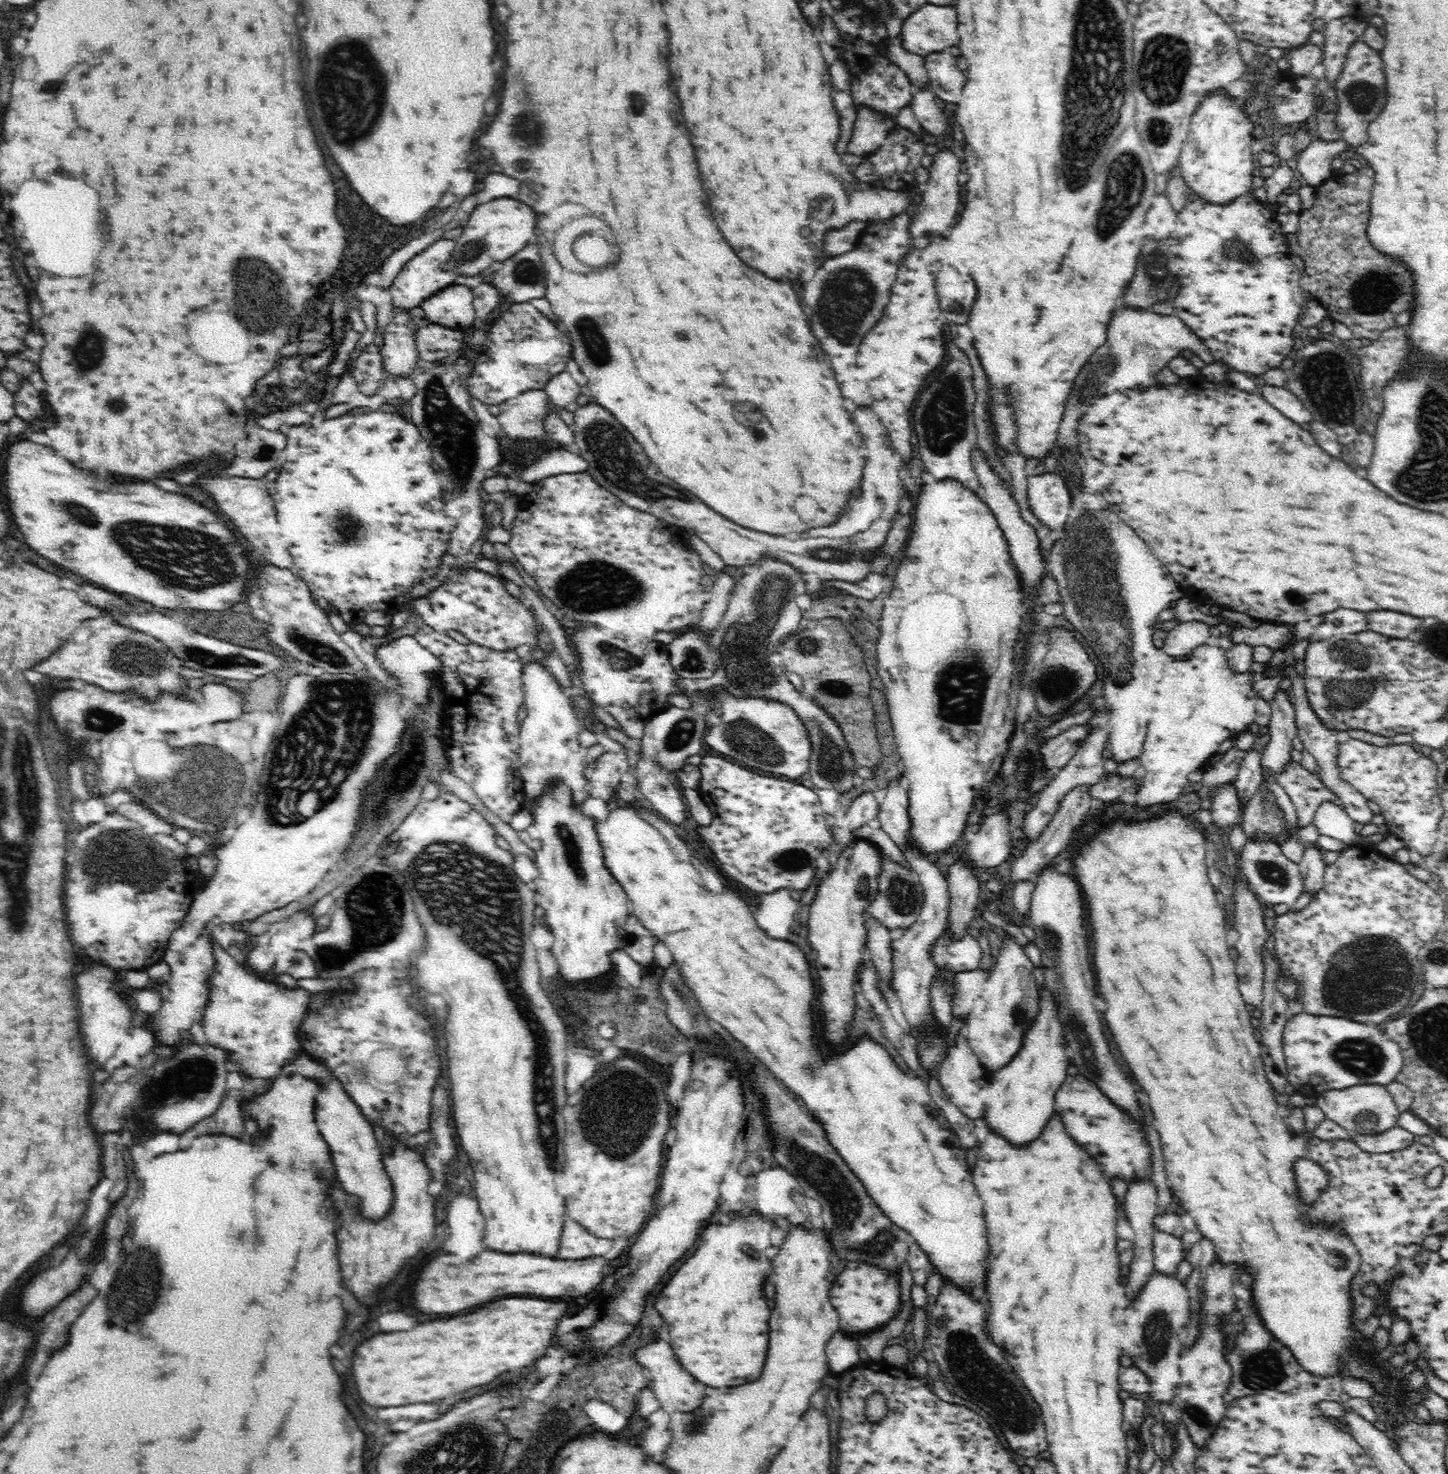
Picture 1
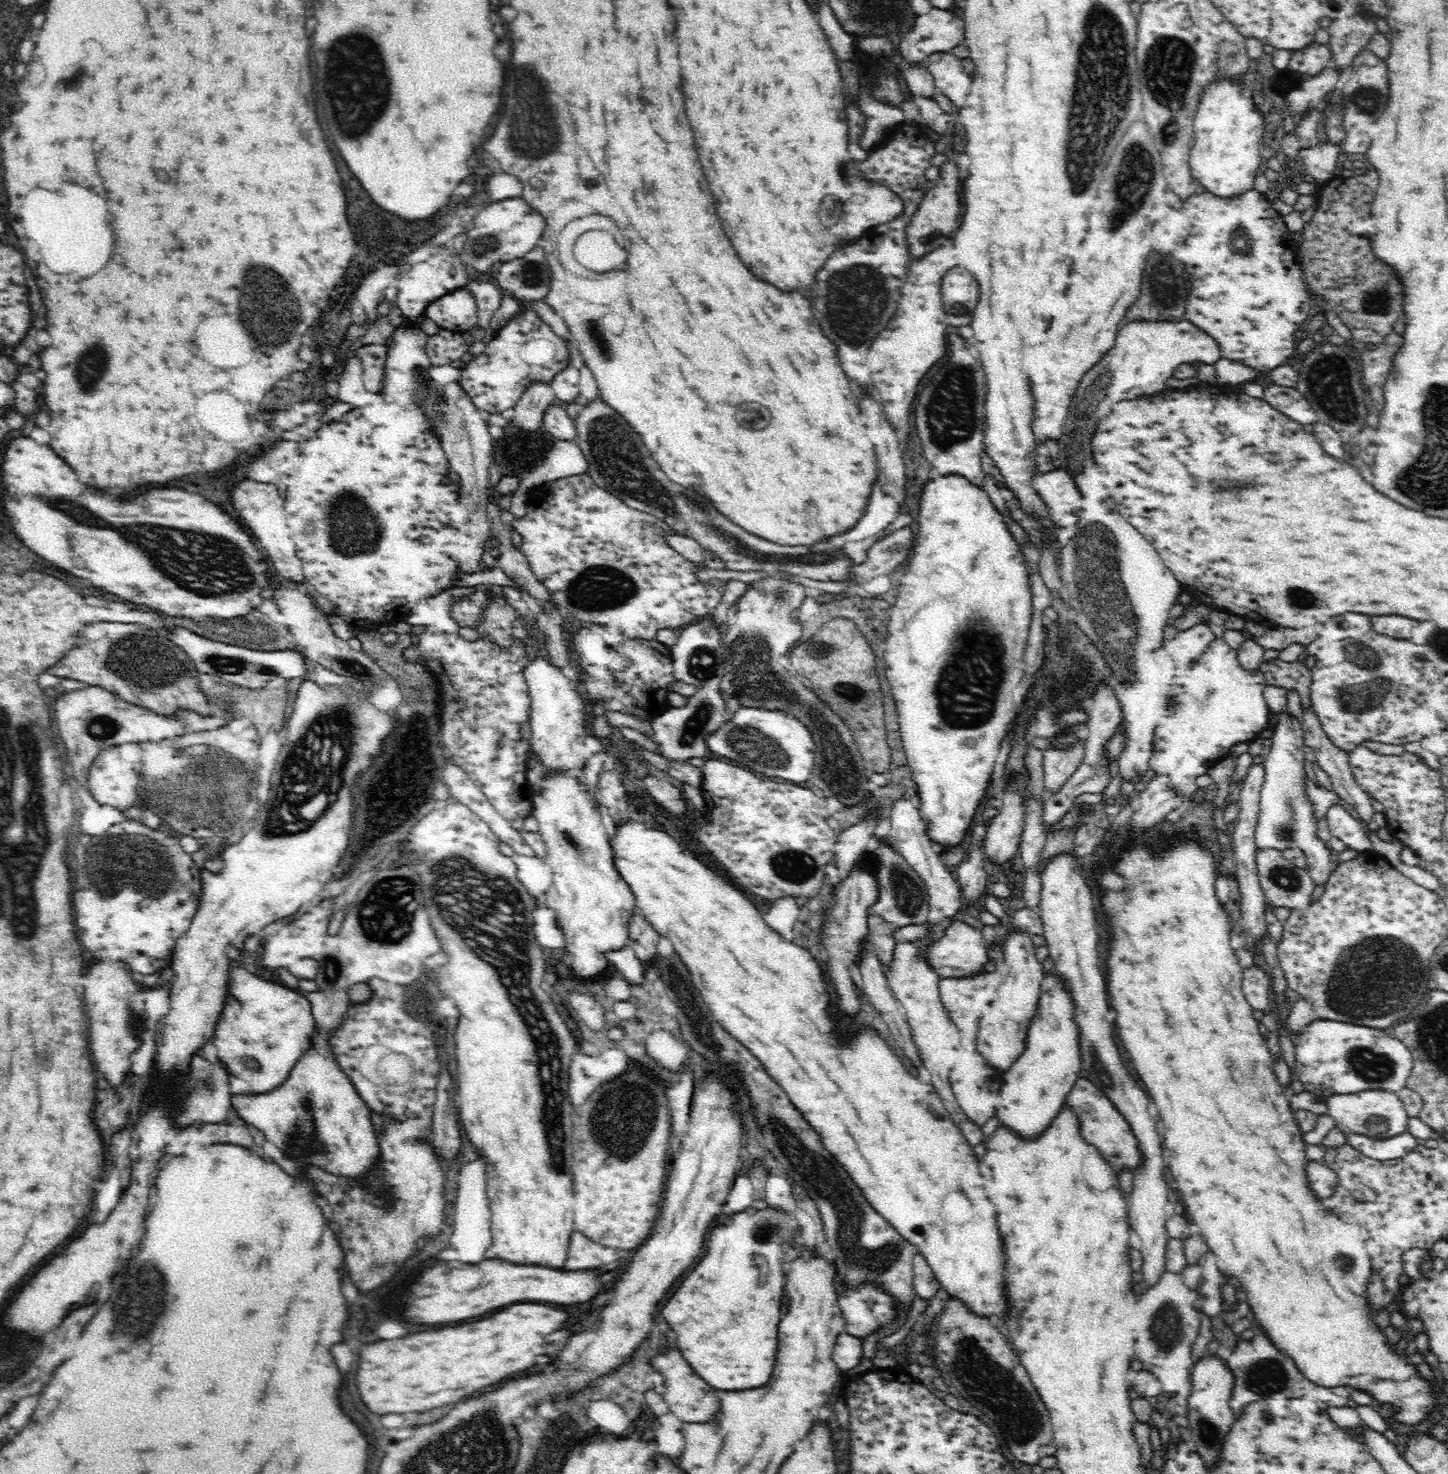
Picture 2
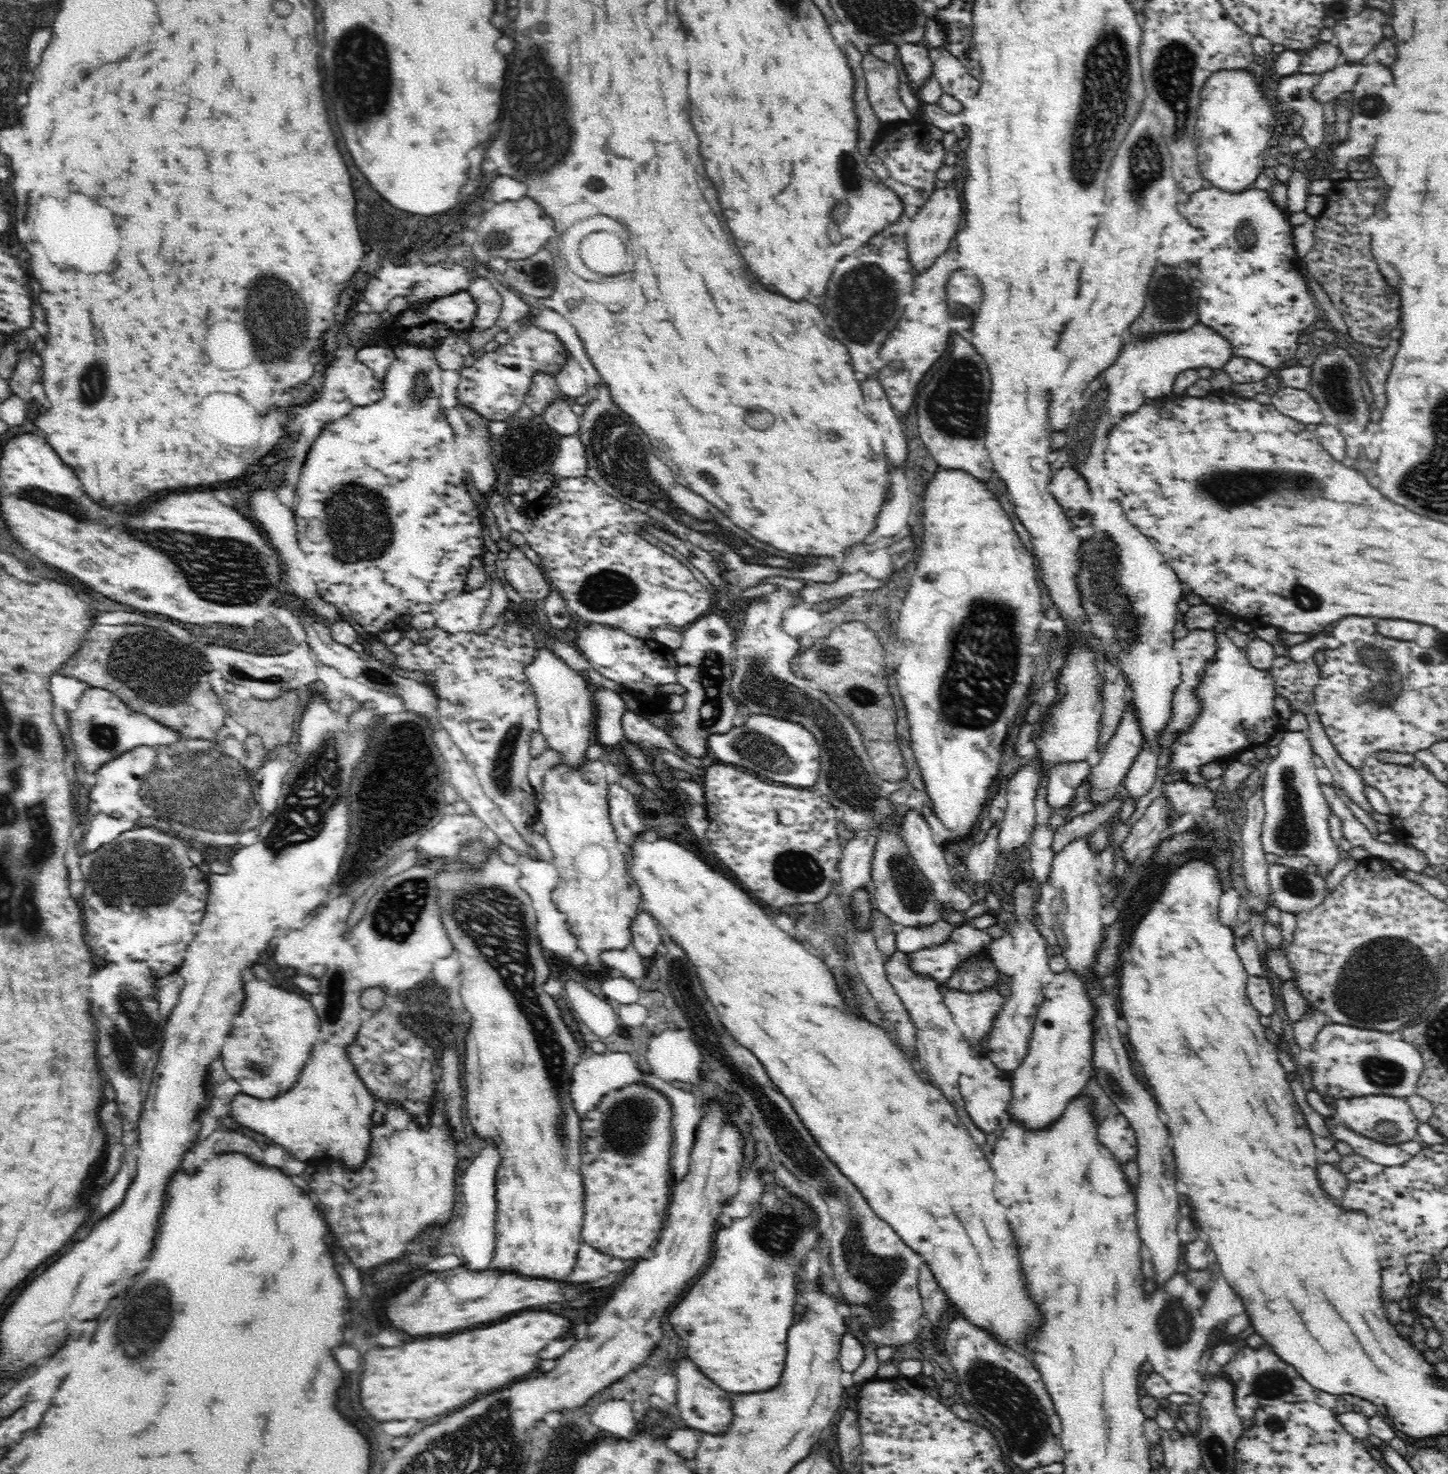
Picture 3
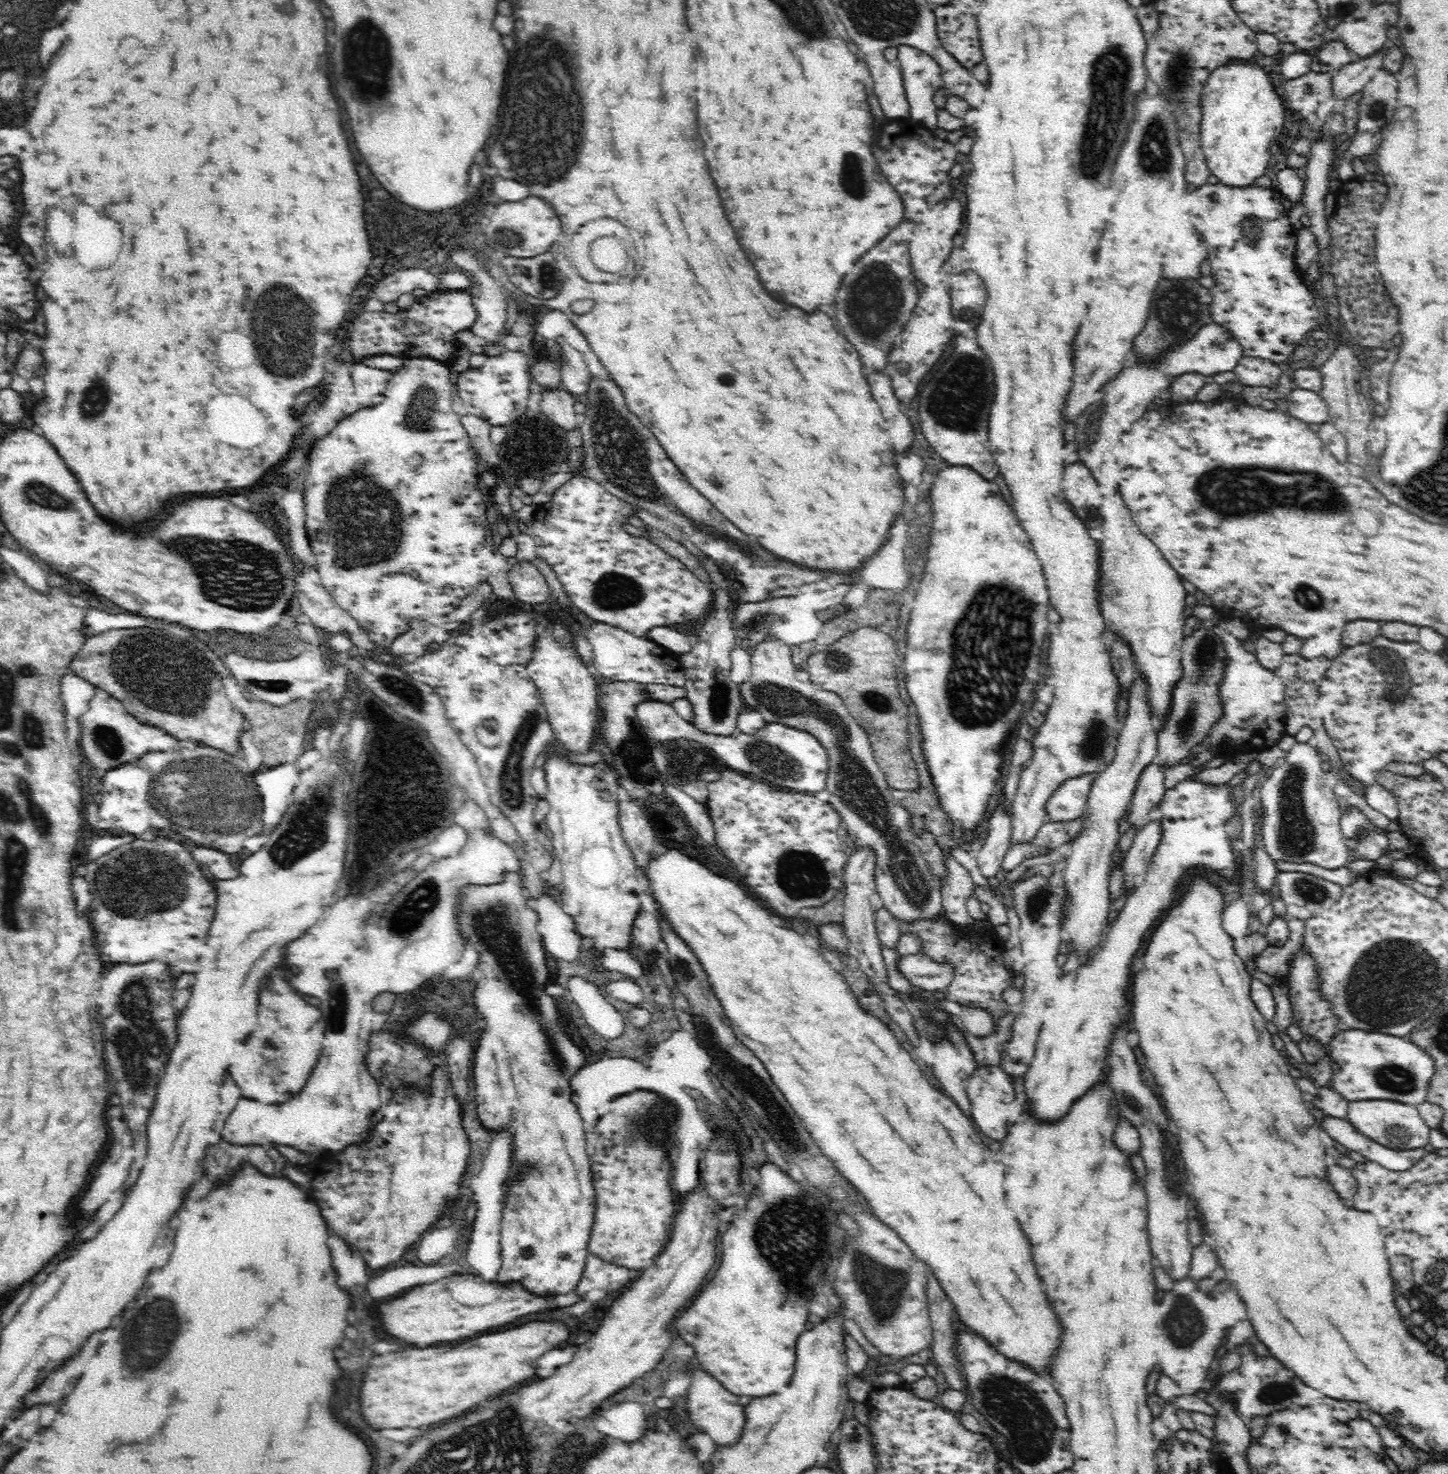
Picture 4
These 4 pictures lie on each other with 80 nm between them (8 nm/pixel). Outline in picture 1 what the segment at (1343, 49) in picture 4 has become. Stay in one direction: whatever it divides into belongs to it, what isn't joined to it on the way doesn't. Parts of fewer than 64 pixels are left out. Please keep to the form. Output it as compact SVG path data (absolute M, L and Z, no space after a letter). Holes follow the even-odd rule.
M1306 43L1296 49L1286 50L1285 57L1278 62L1280 72L1288 70L1299 77L1307 77L1317 64L1324 62L1324 50L1322 47Z

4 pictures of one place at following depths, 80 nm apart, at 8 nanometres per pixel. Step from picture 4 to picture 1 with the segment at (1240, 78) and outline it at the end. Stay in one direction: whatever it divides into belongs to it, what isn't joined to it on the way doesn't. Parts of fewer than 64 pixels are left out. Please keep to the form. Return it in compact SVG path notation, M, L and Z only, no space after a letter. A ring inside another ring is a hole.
M1216 88L1202 100L1197 110L1191 116L1189 141L1182 147L1179 168L1187 185L1192 188L1198 198L1204 202L1214 204L1226 204L1239 196L1252 192L1252 180L1254 170L1259 164L1253 153L1254 122L1244 110L1244 103L1236 101L1232 92L1234 88Z

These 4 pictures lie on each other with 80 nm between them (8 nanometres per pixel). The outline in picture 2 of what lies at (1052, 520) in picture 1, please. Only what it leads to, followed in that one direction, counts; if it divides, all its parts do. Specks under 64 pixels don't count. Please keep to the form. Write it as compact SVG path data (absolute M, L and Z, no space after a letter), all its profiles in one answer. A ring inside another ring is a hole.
M1054 470L1038 475L1035 486L1049 508L1051 518L1060 527L1076 526L1074 510L1082 508L1082 493L1067 470Z

